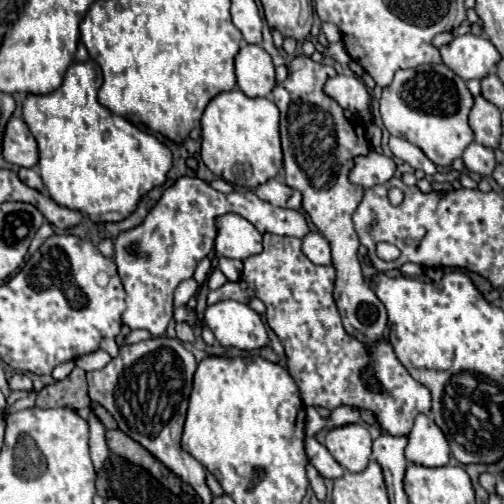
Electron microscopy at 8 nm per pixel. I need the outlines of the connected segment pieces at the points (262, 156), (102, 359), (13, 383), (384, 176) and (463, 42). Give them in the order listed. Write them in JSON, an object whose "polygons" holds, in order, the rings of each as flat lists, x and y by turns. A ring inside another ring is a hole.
{"polygons":[[[240,89,216,95,202,115,202,161,234,187,256,189,282,169,278,107,268,97,250,99],[280,167,280,169,278,169]],[[98,349,96,353,88,353,80,359,76,359,76,365,82,367,84,371,94,371,94,369,102,369,104,365,108,365,108,361,110,361,110,355,102,349]],[[14,373,10,379,10,389,12,391,32,391,32,379,24,373]],[[370,151,366,157,356,157,356,165,350,177,352,177,352,183,358,183,364,189,368,189,392,179,394,171,396,171,396,163,390,157]],[[474,33,460,35,452,43,440,47,440,55,444,65,448,65,464,81,484,79,500,61,500,53,492,41]]]}

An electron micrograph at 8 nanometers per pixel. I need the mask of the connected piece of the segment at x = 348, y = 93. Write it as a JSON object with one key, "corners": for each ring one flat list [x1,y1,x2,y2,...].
{"corners":[[336,75,328,81,324,91,340,103,342,109,348,109,364,121,370,121,370,93,362,79,354,75]]}

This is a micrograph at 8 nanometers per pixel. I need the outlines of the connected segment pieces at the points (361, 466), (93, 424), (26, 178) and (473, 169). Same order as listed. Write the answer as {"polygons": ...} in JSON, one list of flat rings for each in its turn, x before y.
{"polygons":[[[360,423,330,429,326,435,326,449,350,473,366,469,372,453,372,437]],[[90,415,88,423,90,423,90,457,96,473,100,473,108,458,106,441,104,441,104,425,96,419,96,415]],[[20,169,18,171,18,175,20,175,20,179,28,185,28,187,32,187,32,189,36,189,36,191,42,191,44,189,44,185,42,185,42,179,40,179,40,175,36,173,36,169]],[[472,143,468,145,468,149,462,155,464,165,470,173,478,173,482,177,490,177,494,167,496,167,496,159,494,159,494,151,480,145,480,143]]]}

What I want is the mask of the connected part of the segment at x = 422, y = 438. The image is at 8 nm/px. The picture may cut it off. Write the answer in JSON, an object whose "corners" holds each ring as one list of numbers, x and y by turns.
{"corners":[[426,415,416,417,412,433,408,435,406,459,408,463,424,465,424,467,448,465,448,459,450,459,448,441,430,417]]}

